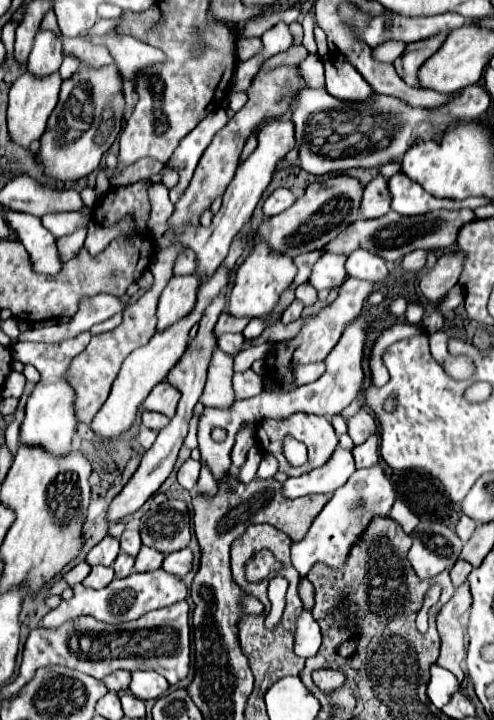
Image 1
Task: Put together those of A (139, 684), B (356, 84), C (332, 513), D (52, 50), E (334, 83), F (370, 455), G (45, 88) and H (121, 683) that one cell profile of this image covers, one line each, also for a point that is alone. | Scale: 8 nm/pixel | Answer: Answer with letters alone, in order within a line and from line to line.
A
B E
C
D
F
G
H

